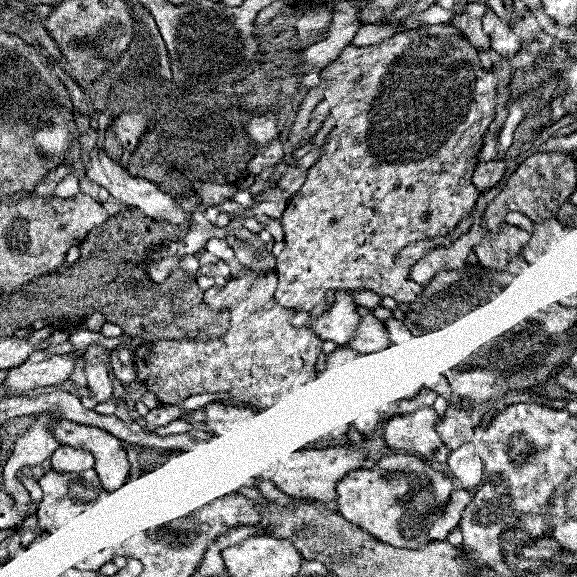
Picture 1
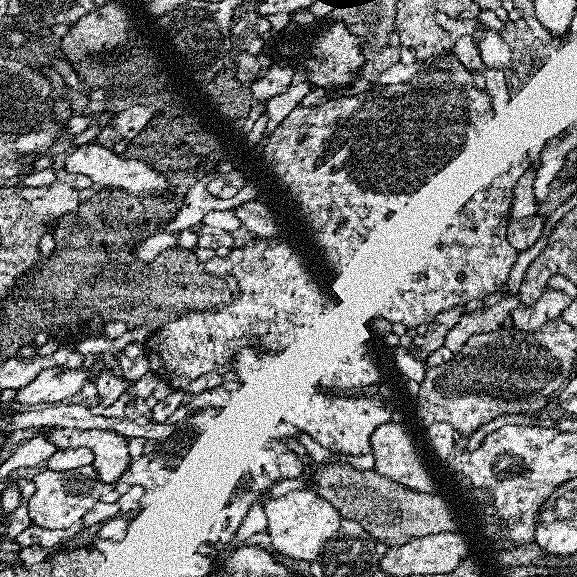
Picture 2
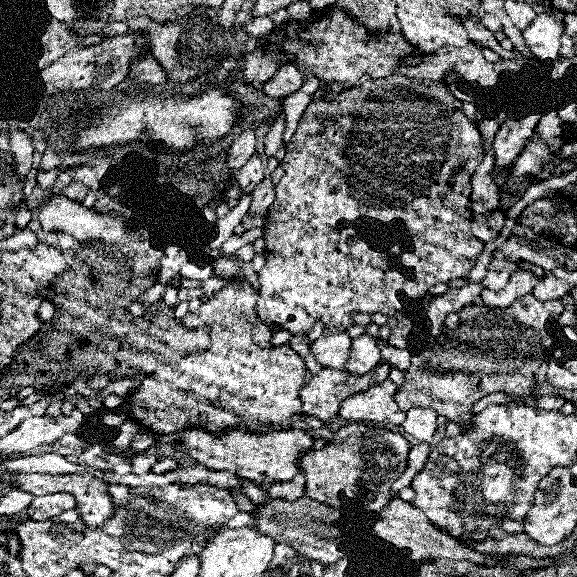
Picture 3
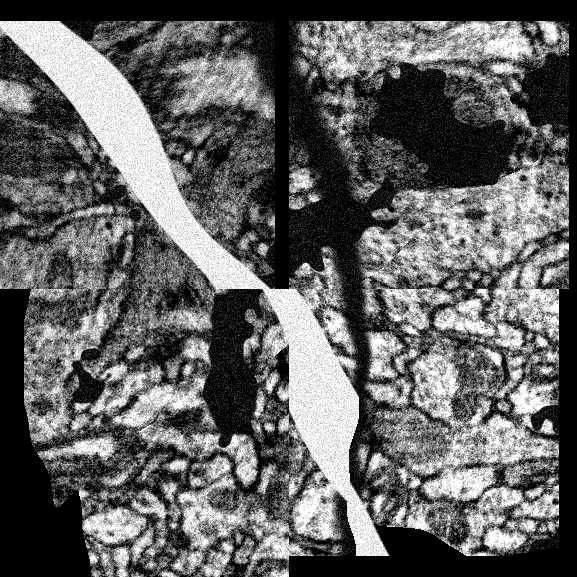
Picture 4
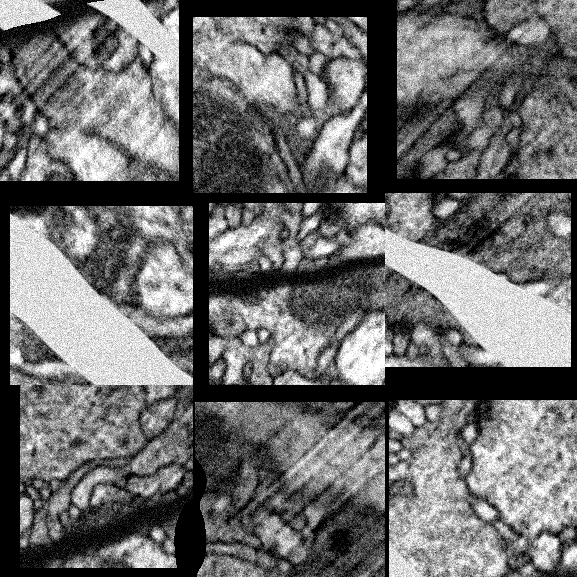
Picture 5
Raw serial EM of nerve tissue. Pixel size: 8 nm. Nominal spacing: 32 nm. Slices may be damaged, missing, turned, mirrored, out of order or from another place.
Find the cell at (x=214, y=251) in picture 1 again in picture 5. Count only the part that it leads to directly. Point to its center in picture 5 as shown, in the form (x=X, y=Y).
(x=395, y=421)

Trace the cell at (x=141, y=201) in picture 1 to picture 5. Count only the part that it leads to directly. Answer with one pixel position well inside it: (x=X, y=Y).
(x=275, y=538)

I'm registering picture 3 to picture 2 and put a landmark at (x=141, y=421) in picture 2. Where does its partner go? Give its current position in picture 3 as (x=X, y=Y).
(x=122, y=469)

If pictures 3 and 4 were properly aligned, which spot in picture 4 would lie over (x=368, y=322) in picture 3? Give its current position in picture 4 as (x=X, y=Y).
(x=460, y=277)

